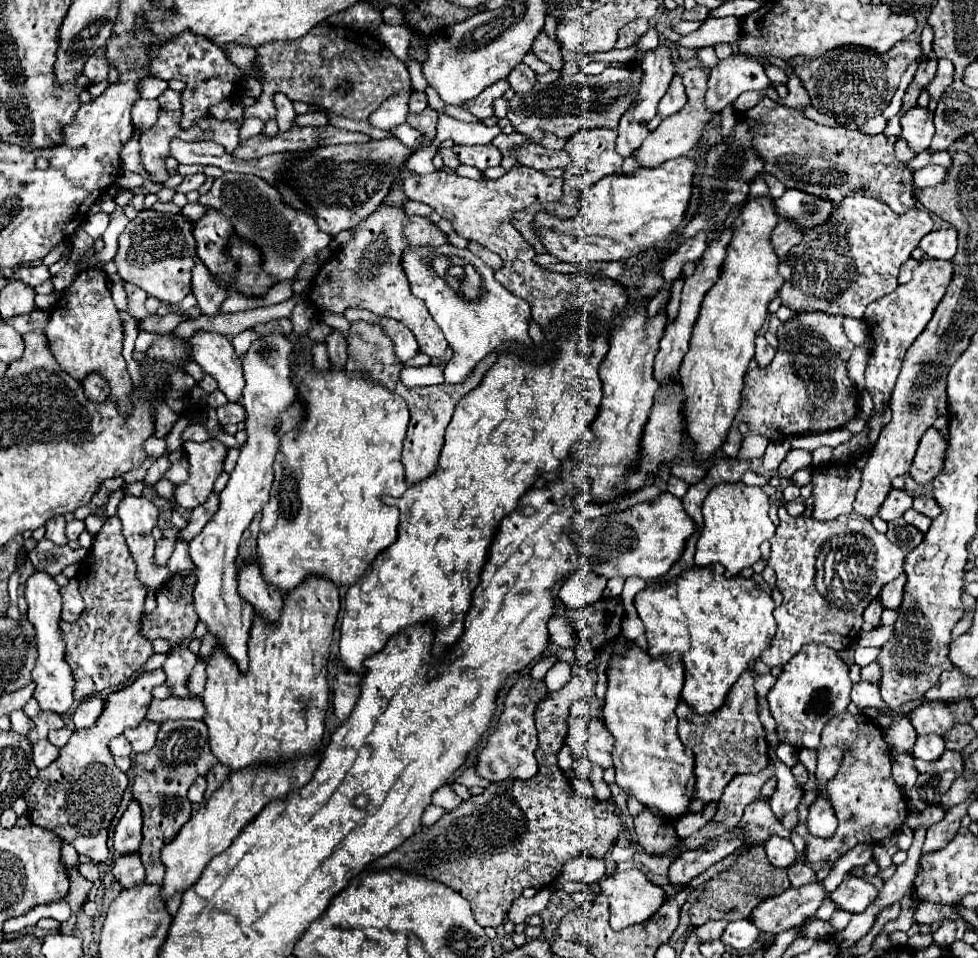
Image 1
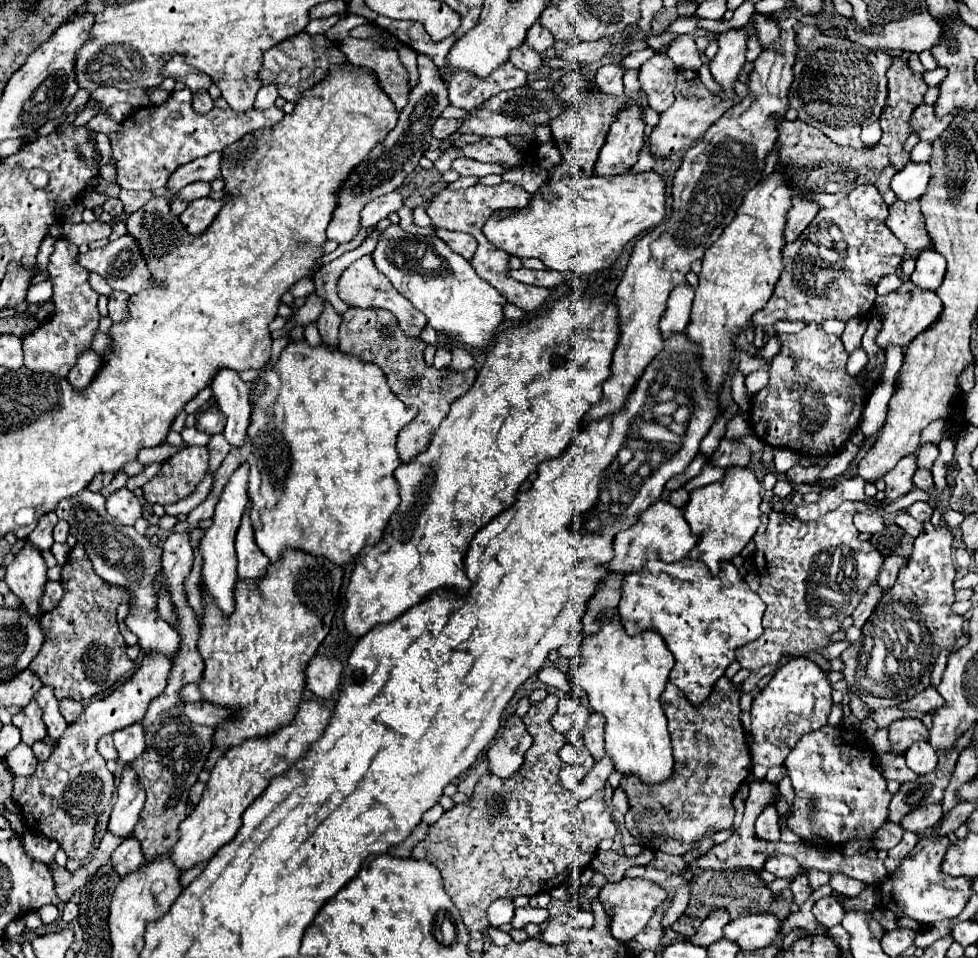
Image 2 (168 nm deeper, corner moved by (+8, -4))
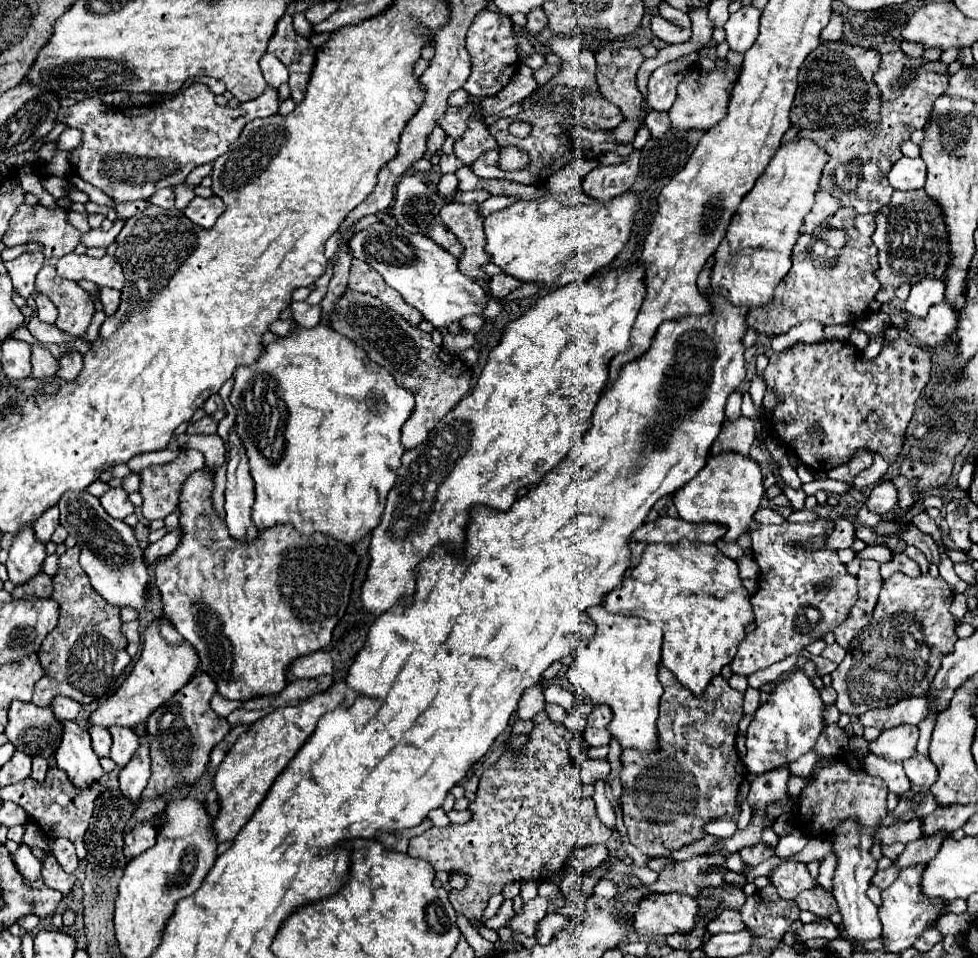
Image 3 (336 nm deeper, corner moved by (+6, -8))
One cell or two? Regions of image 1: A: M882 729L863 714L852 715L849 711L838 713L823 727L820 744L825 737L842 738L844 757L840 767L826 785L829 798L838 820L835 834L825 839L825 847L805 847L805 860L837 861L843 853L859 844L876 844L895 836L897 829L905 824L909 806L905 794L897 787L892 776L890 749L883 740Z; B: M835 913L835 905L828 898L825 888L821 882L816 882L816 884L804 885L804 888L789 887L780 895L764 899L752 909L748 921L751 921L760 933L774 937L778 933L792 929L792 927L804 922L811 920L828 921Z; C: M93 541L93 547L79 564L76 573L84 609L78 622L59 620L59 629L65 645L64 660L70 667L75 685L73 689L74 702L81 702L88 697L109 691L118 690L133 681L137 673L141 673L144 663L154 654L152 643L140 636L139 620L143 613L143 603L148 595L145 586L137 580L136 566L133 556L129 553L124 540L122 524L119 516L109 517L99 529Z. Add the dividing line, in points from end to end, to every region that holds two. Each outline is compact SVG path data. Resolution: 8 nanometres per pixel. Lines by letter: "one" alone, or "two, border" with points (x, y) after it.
A: one
B: two, border (827, 898), (821, 902), (806, 921)
C: one

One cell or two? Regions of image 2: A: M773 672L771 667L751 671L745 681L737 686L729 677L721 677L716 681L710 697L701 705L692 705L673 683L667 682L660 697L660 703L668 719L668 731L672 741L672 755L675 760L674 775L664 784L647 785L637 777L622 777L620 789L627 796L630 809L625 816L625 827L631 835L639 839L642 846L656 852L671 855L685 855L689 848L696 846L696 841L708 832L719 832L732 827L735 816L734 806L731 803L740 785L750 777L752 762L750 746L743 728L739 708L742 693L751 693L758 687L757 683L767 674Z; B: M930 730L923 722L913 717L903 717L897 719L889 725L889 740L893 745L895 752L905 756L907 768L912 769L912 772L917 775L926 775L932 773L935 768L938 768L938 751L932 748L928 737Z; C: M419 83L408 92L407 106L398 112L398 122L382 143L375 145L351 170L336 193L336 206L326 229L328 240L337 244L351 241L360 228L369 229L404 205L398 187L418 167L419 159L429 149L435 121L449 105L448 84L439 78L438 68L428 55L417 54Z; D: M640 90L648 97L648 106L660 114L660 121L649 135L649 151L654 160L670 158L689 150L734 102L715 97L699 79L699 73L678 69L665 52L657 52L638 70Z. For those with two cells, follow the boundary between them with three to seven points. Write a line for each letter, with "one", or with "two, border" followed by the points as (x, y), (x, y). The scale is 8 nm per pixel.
A: one
B: two, border (928, 740), (916, 741), (903, 755)
C: two, border (397, 190), (386, 192), (374, 198), (359, 213), (360, 227)
D: two, border (679, 69), (675, 77), (674, 101), (660, 114)

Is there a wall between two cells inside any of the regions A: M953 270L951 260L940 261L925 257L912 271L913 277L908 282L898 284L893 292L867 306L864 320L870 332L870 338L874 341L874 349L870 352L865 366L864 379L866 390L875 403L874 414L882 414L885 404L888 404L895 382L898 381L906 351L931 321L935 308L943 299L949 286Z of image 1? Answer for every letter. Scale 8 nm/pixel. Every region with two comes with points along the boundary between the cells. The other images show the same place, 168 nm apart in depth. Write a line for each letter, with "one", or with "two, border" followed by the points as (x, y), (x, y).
A: one

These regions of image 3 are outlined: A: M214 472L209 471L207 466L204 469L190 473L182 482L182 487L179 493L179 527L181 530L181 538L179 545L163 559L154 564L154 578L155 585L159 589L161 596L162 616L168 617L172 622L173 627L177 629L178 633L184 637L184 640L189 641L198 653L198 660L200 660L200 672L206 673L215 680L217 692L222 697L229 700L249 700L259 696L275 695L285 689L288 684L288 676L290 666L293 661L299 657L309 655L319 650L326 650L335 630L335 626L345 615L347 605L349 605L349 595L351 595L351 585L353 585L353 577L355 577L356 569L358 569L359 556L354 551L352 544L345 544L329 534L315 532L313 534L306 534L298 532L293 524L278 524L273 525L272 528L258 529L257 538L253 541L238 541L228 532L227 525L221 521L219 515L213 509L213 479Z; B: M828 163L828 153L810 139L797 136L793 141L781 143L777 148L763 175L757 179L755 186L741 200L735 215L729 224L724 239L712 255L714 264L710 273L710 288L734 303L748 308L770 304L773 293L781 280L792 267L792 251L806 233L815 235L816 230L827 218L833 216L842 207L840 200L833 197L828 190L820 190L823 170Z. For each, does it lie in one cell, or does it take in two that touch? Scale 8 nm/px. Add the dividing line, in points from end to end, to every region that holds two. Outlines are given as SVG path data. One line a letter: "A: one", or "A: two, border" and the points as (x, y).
A: one
B: two, border (820, 190), (815, 195), (812, 206), (804, 216), (800, 227), (802, 235)

